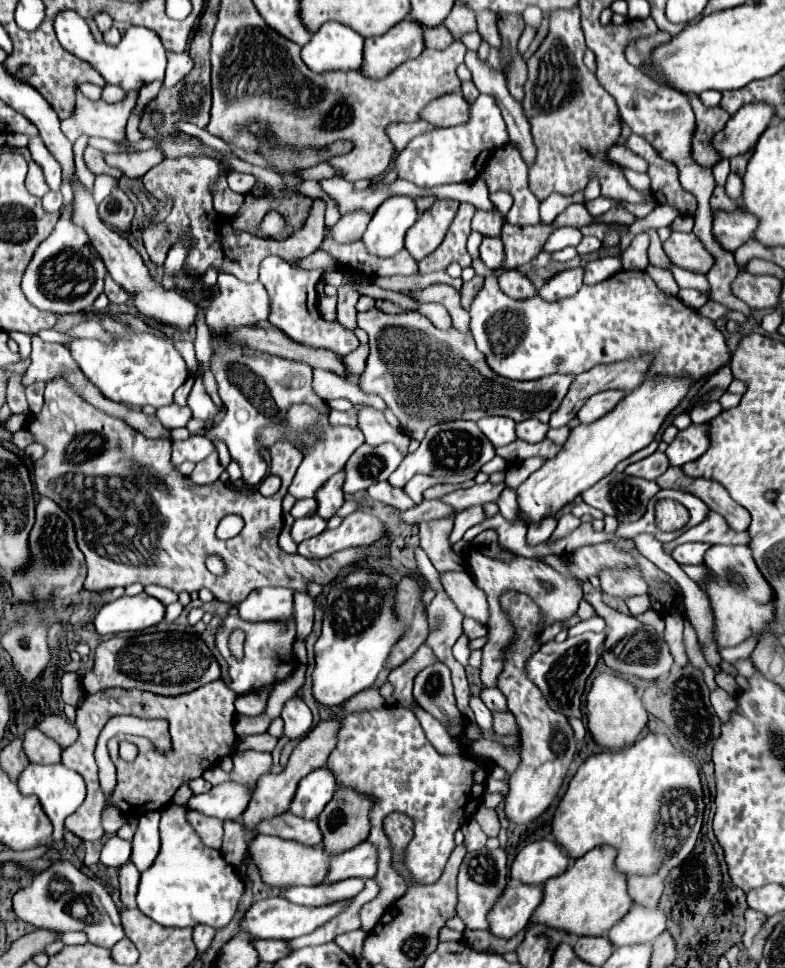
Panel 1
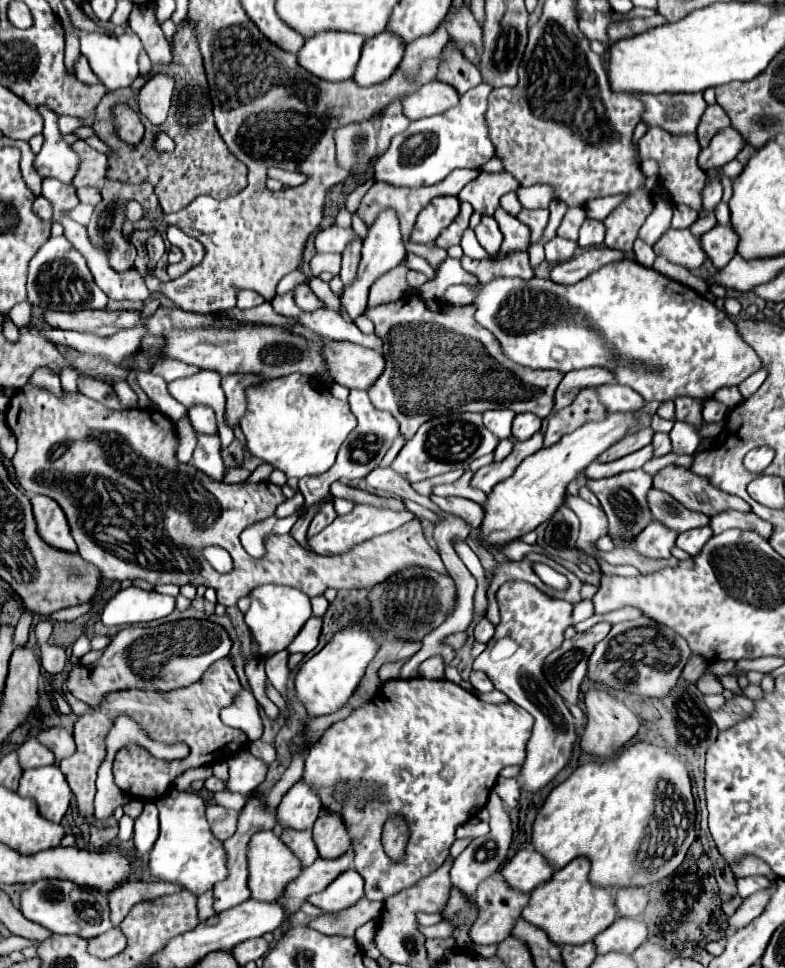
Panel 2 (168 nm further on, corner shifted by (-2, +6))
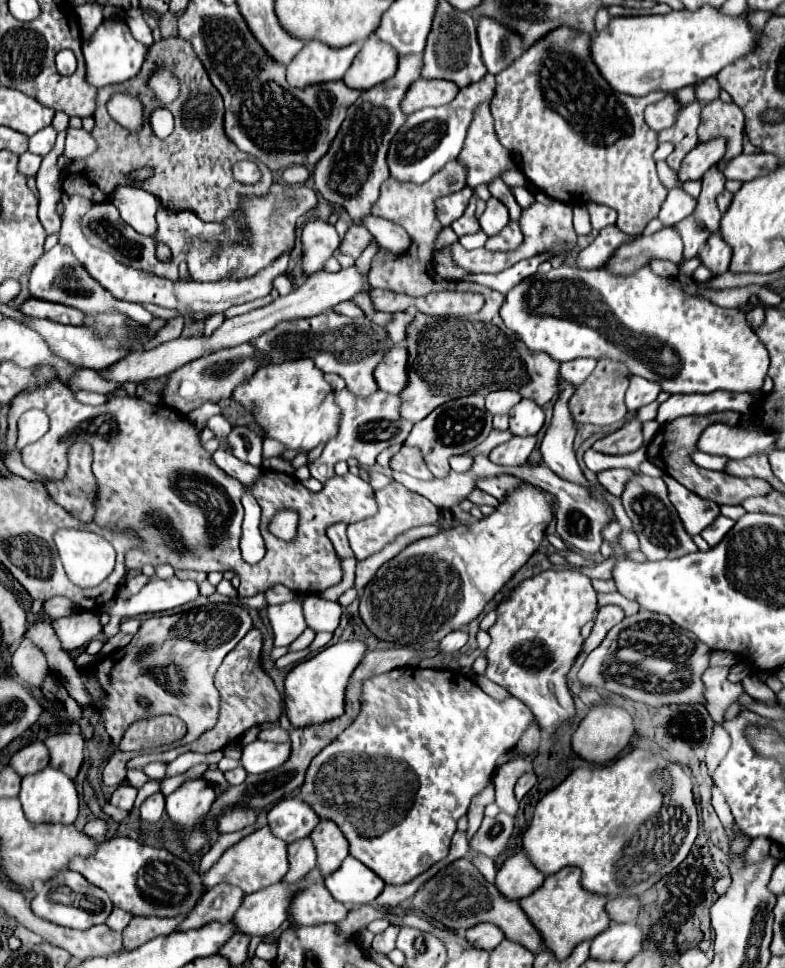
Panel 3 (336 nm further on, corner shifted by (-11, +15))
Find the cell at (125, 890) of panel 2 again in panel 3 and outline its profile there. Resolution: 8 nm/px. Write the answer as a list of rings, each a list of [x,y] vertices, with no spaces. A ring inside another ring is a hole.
[[[115,907],[115,909],[113,909],[113,913],[111,913],[111,915],[109,915],[109,919],[107,919],[107,925],[109,925],[111,929],[119,929],[119,931],[123,931],[123,929],[129,925],[131,917],[133,917],[133,915],[131,915],[129,911]]]

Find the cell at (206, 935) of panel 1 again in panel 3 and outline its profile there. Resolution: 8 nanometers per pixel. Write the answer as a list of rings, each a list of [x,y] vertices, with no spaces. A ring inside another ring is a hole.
[[[269,825],[259,827],[257,831],[253,831],[251,835],[247,835],[243,841],[235,843],[233,847],[229,847],[221,859],[203,875],[203,885],[207,889],[215,887],[217,883],[225,881],[225,883],[233,883],[237,887],[241,887],[247,895],[255,893],[267,885],[273,885],[275,881],[281,881],[289,871],[289,861],[287,861],[287,843],[279,837],[275,837],[269,829]]]

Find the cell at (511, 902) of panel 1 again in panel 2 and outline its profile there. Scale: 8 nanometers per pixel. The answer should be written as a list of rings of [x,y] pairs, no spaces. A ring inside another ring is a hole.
[[[490,876],[486,882],[482,882],[476,894],[480,916],[470,928],[472,944],[490,946],[506,940],[528,900],[530,894],[512,890],[498,876]]]

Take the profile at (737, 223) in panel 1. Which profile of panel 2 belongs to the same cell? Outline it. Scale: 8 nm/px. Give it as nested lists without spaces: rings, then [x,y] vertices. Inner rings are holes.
[[[714,226],[710,232],[706,232],[706,236],[700,238],[700,244],[712,266],[724,268],[736,254],[738,236],[732,226]]]

